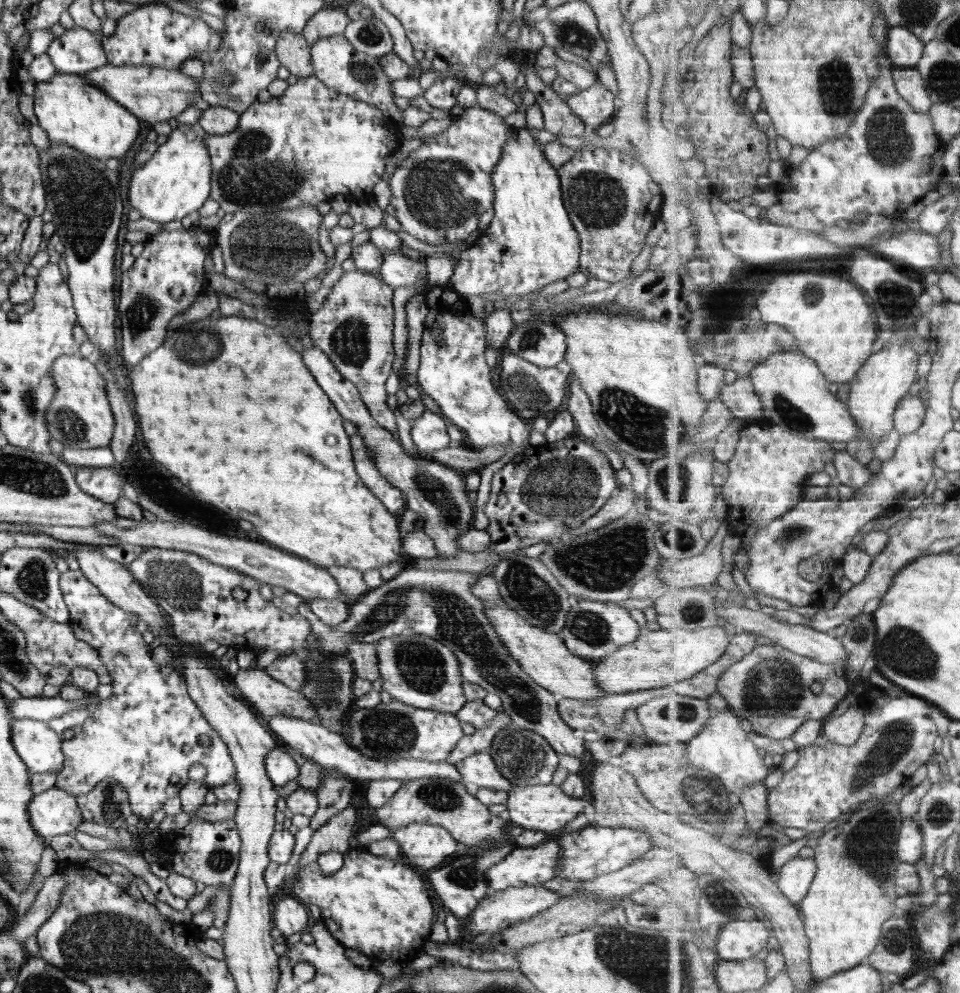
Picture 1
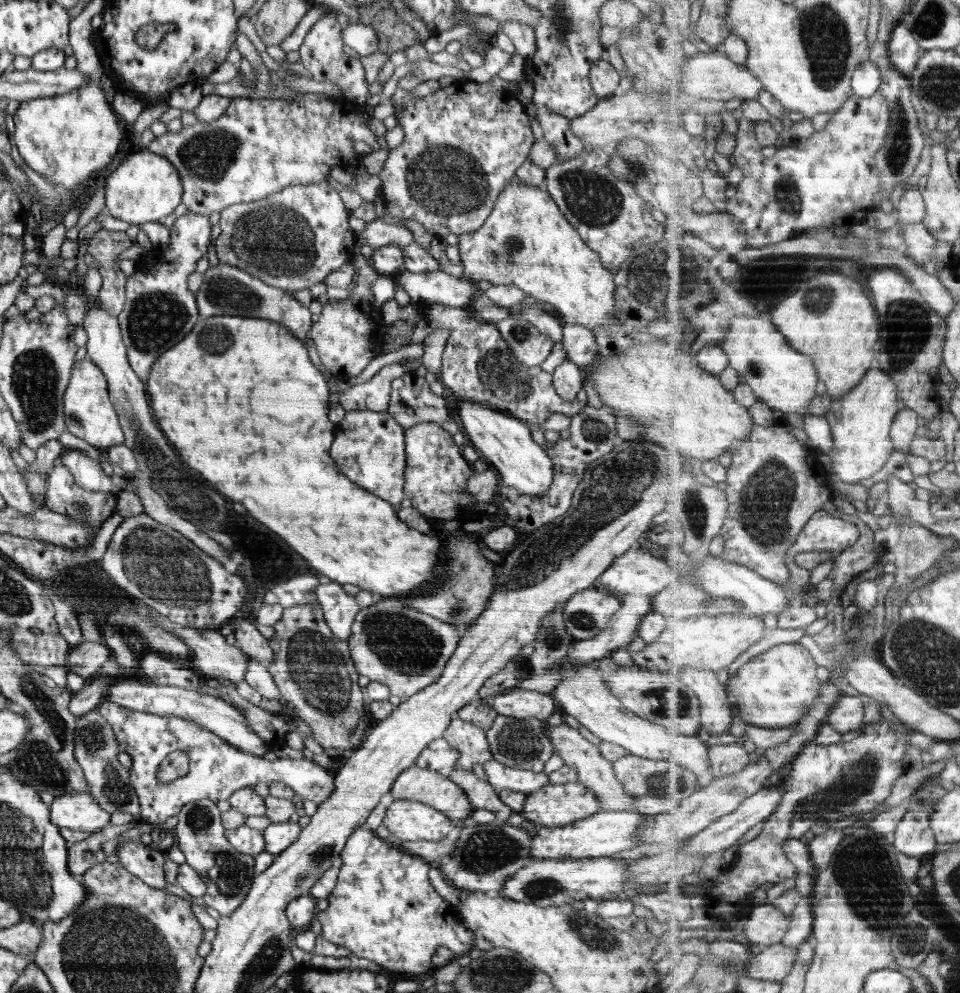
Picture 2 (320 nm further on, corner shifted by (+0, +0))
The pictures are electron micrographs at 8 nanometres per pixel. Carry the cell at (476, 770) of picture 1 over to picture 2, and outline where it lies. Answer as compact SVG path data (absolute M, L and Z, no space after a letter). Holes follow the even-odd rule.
M496 759L486 761L483 768L488 777L488 783L494 788L510 789L523 792L525 795L536 792L539 788L549 784L549 775L544 771L532 771L512 768L498 762Z

